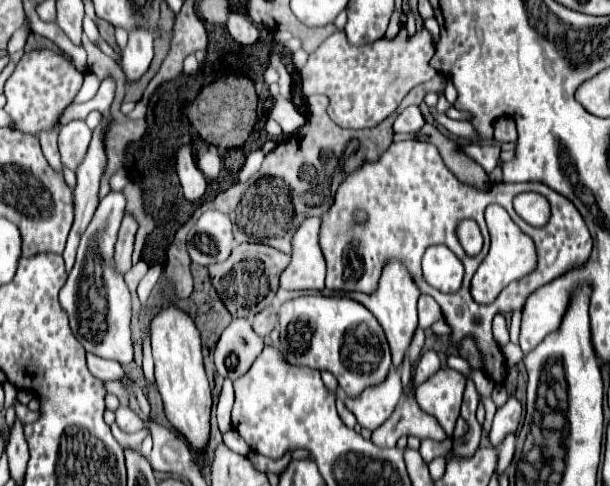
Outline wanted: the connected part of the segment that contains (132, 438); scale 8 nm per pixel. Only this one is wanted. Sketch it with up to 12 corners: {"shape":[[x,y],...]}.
{"shape":[[115,422],[110,428],[124,449],[138,450],[148,428],[137,433],[123,433]]}

